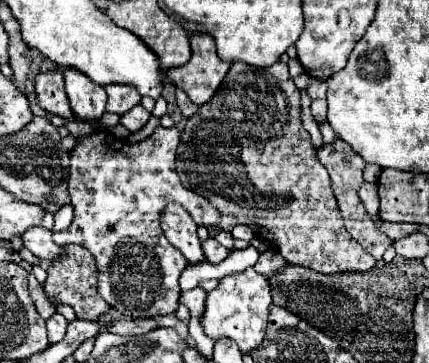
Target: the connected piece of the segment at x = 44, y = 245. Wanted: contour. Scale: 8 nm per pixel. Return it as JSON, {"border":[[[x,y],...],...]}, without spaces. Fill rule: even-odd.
{"border":[[[35,226],[35,228],[29,228],[23,236],[23,242],[25,242],[25,248],[31,250],[37,258],[41,260],[49,260],[53,262],[53,258],[59,258],[61,256],[61,246],[57,246],[51,238],[51,230],[43,228],[43,226]]]}

